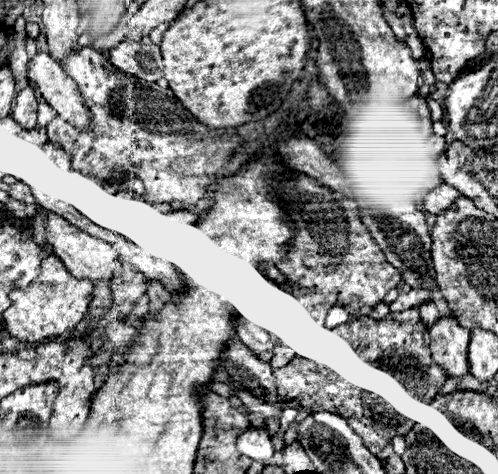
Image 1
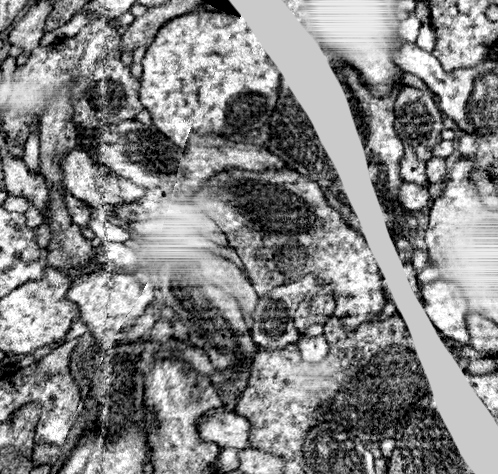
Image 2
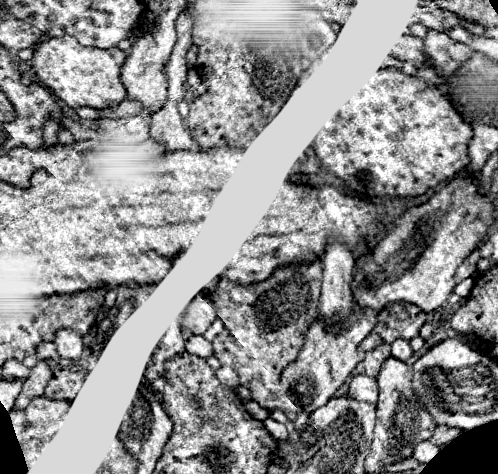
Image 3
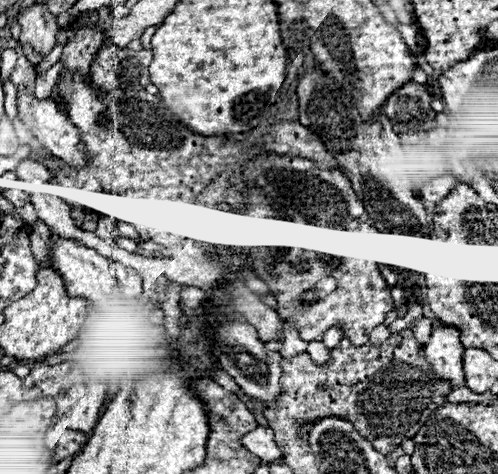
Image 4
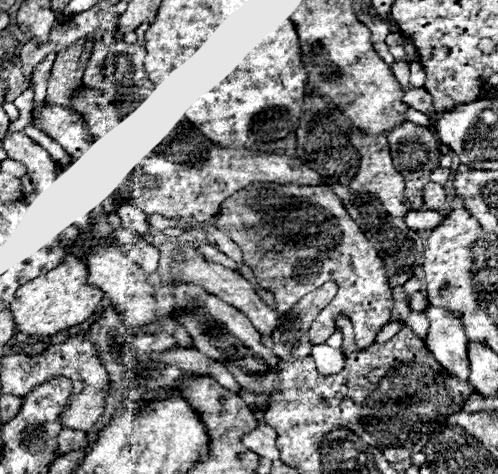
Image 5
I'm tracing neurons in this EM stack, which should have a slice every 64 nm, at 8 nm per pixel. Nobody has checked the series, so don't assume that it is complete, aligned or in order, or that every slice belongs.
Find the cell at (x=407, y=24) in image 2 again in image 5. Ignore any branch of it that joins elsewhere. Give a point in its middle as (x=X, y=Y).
(x=402, y=68)

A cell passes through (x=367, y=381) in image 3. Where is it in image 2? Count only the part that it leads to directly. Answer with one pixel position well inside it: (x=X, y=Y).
(x=411, y=196)

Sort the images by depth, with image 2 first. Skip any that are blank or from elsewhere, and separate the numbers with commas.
2, 5, 4, 1, 3

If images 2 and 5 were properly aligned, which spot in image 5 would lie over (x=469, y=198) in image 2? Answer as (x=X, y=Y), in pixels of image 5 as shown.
(x=470, y=219)

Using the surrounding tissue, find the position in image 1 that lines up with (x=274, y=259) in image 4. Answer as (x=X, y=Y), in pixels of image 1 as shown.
(x=276, y=242)

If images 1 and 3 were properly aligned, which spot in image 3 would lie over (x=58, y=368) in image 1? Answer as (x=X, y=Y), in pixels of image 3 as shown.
(x=31, y=111)

